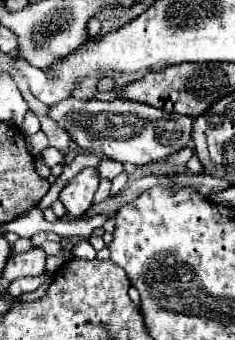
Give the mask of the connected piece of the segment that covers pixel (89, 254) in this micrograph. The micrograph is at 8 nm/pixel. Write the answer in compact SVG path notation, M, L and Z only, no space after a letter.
M80 240L80 242L74 246L72 254L74 254L76 258L82 258L82 260L94 260L94 258L96 258L96 250L90 246L88 240Z

